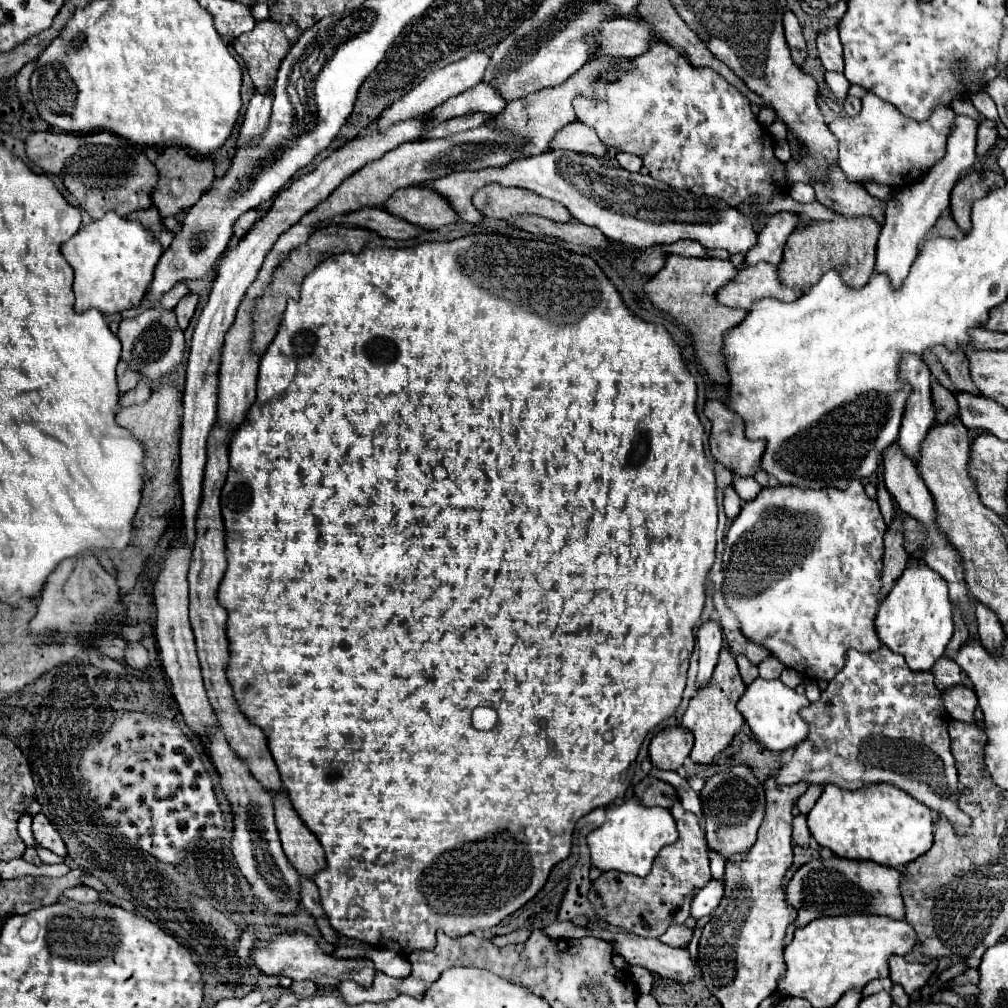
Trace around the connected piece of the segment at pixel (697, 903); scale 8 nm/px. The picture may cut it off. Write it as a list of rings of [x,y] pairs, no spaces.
[[[710,880],[694,898],[692,902],[692,916],[696,920],[700,920],[702,916],[708,916],[712,910],[716,910],[716,906],[722,900],[722,892],[724,892],[724,884],[722,880]]]

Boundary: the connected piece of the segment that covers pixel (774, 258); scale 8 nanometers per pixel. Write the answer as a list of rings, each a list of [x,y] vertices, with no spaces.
[[[792,212],[772,214],[768,220],[768,226],[758,234],[756,246],[746,254],[746,260],[744,260],[746,266],[754,266],[758,262],[770,262],[770,264],[781,262],[784,242],[796,228],[799,217]]]

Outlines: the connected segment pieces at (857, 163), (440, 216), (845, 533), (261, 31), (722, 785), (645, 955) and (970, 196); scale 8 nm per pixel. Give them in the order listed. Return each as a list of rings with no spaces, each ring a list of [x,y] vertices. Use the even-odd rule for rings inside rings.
[[[866,92],[858,116],[838,118],[828,126],[830,132],[834,132],[834,136],[840,140],[838,164],[852,182],[864,184],[866,180],[876,180],[878,184],[886,184],[890,188],[902,188],[918,180],[938,160],[942,160],[954,118],[956,114],[952,108],[938,106],[932,112],[930,120],[916,122],[902,116],[892,104]]]
[[[412,186],[394,192],[386,202],[386,210],[398,218],[408,220],[410,224],[430,230],[438,230],[460,220],[444,196],[438,196],[438,192],[424,186]]]
[[[850,480],[846,490],[830,488],[830,490],[804,490],[798,486],[776,486],[776,488],[762,488],[760,494],[746,502],[732,522],[732,530],[726,534],[726,548],[724,548],[724,586],[722,592],[726,596],[726,604],[736,614],[742,624],[742,632],[748,640],[762,644],[770,650],[776,658],[780,658],[788,668],[800,672],[804,678],[810,680],[832,680],[846,664],[846,652],[850,648],[856,650],[878,650],[880,638],[874,628],[874,618],[878,610],[878,594],[882,588],[882,556],[884,556],[884,532],[886,524],[880,514],[878,502],[868,498],[860,480]]]
[[[262,20],[256,24],[256,28],[248,34],[240,34],[236,40],[234,40],[234,48],[238,52],[238,56],[246,62],[246,68],[248,68],[248,74],[254,82],[254,88],[256,92],[260,94],[270,94],[272,88],[274,88],[274,82],[276,82],[276,72],[282,64],[282,60],[286,58],[286,54],[290,52],[292,44],[300,38],[300,30],[294,22],[290,24],[278,24],[274,20]]]
[[[748,764],[732,766],[724,772],[714,774],[708,778],[706,786],[700,792],[702,810],[704,810],[704,824],[706,824],[706,840],[712,850],[730,858],[734,854],[744,854],[752,848],[756,840],[756,832],[764,818],[764,788],[760,780],[754,776]]]
[[[624,930],[616,934],[616,940],[612,944],[616,954],[620,954],[628,964],[648,968],[660,978],[688,984],[702,976],[700,964],[690,958],[690,952],[686,948],[670,948],[656,938],[642,938]]]
[[[972,172],[960,178],[950,194],[950,210],[956,224],[968,232],[972,228],[970,212],[974,200],[984,198],[986,194],[990,194],[1000,186],[1004,186],[1004,178],[994,172]]]

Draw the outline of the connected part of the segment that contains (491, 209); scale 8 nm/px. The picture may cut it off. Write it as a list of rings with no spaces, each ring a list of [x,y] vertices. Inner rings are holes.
[[[490,184],[478,190],[472,202],[488,218],[516,220],[524,214],[534,214],[534,216],[544,216],[552,222],[572,220],[572,214],[566,210],[566,206],[558,202],[520,188],[502,188],[500,184]]]

